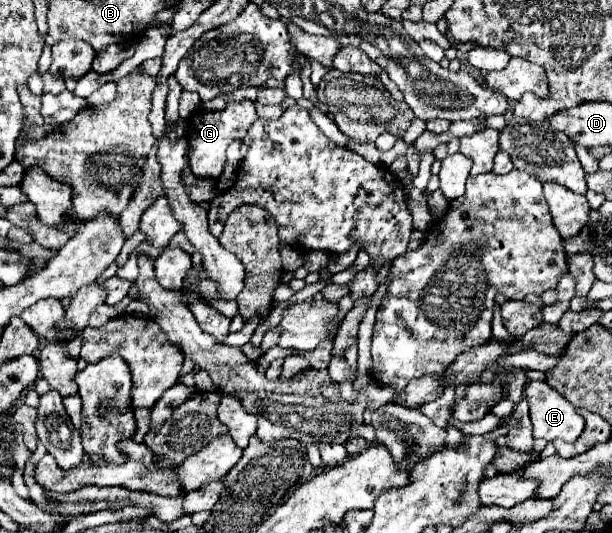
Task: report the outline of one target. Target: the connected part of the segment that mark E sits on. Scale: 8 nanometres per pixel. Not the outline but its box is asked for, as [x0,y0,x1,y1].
[524,381,584,443]

